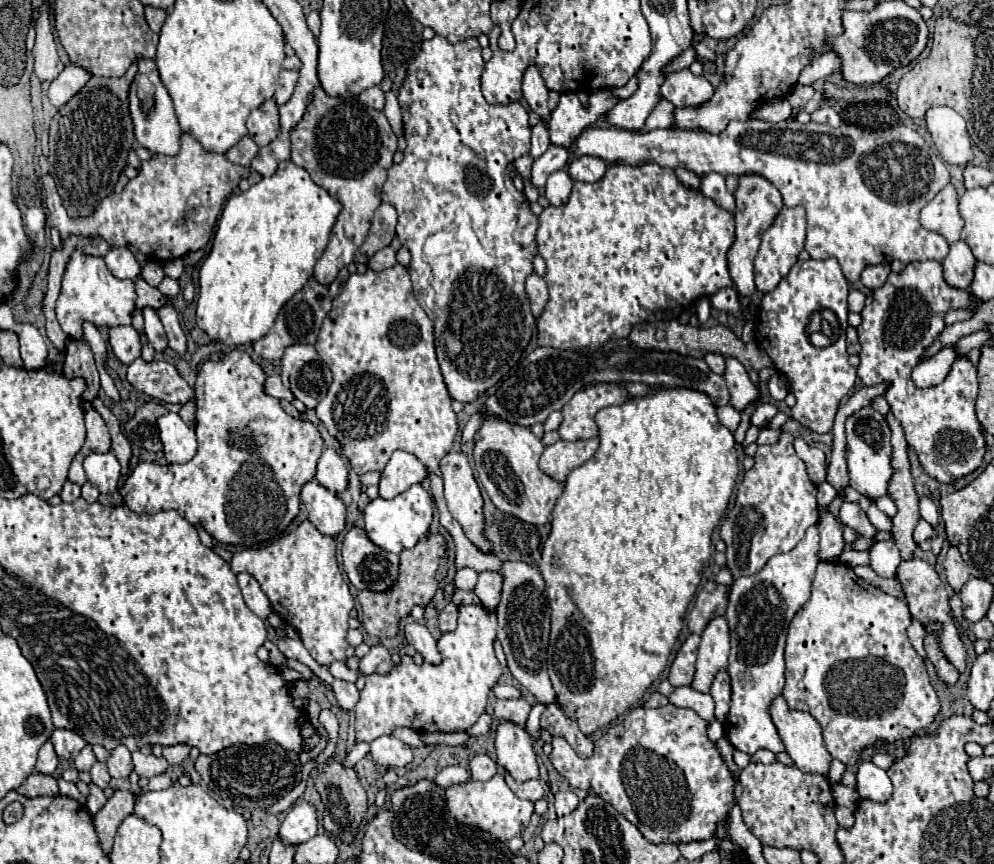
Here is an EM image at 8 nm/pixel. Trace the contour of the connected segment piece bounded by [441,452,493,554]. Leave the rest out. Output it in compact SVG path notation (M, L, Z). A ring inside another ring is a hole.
M449 452L443 460L441 460L441 472L443 472L443 482L445 482L445 500L449 506L451 516L463 526L465 536L485 554L493 554L493 542L489 542L483 534L483 526L485 526L485 518L483 518L483 496L481 490L475 482L473 476L473 468L469 466L465 454L461 452Z

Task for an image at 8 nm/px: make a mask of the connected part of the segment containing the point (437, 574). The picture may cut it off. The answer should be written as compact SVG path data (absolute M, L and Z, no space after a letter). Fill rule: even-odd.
M425 536L413 548L401 552L401 568L399 568L399 582L391 592L375 594L369 590L361 590L357 600L363 610L363 626L369 636L377 638L391 638L399 630L399 620L411 614L413 604L425 608L431 598L435 596L439 584L447 576L447 560L445 560L445 540L443 536Z

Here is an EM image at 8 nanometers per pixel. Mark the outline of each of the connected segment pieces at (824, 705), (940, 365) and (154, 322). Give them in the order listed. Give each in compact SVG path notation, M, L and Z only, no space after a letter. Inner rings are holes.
M819 562L811 586L811 598L795 614L787 632L787 682L783 698L789 708L811 712L825 730L823 738L827 750L845 766L857 764L863 748L869 748L875 742L895 744L911 738L917 730L927 728L939 712L939 698L929 682L925 664L909 642L909 624L911 614L901 598L889 596L871 584L863 584L861 578L857 578L853 570L841 562ZM797 690L819 690L819 706L809 708Z
M945 346L937 354L933 354L927 360L921 360L919 366L913 370L913 384L917 388L931 388L937 386L945 380L949 374L949 368L953 366L953 360L957 360L957 348L955 346Z
M145 306L141 312L145 318L145 334L147 334L149 342L153 344L153 348L157 352L163 352L167 348L167 336L165 336L165 330L163 330L163 324L161 324L157 312L149 306Z

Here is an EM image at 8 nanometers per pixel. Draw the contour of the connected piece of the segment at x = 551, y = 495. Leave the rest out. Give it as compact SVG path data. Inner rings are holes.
M489 416L483 420L473 448L475 468L483 488L493 504L507 514L513 514L529 524L547 524L563 486L537 468L545 446L533 432L521 424L509 424L501 416Z

